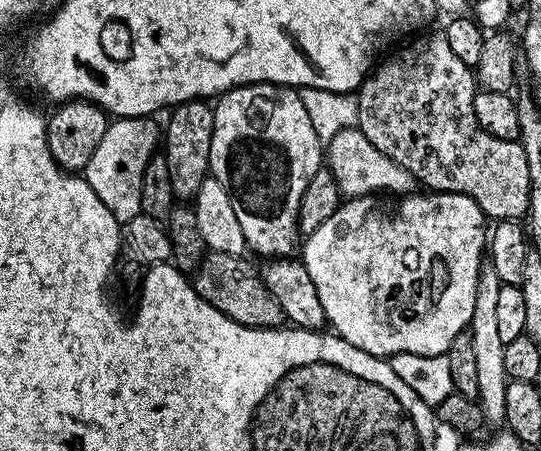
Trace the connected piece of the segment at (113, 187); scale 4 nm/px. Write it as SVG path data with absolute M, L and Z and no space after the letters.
M150 117L115 118L105 136L101 136L101 144L97 144L97 152L93 152L85 171L87 183L120 224L141 212L141 180L161 142L160 127L151 122L154 121Z

